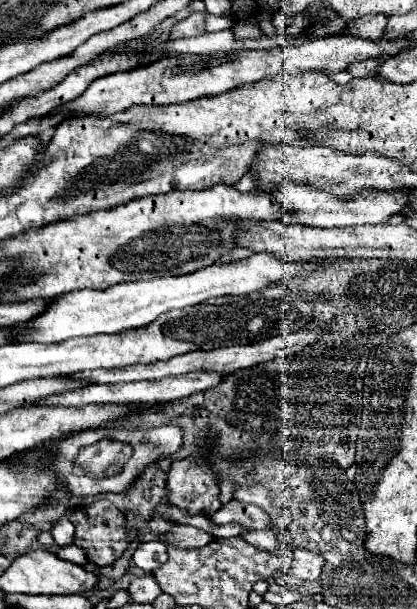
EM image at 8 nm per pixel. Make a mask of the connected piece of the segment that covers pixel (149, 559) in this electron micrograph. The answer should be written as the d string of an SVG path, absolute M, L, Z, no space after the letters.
M142 542L134 556L132 556L134 564L140 566L146 572L154 572L158 566L168 562L168 552L166 552L166 544L164 542Z

